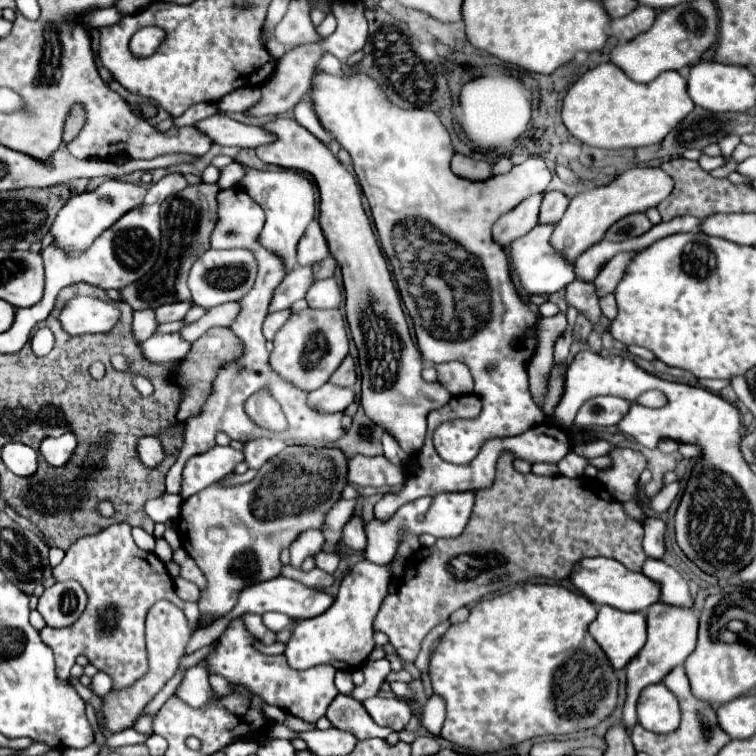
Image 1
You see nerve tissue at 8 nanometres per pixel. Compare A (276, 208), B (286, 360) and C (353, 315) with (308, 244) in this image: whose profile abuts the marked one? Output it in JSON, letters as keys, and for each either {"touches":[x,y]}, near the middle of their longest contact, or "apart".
{"A":{"touches":[299,239]},"B":"apart","C":{"touches":[324,235]}}

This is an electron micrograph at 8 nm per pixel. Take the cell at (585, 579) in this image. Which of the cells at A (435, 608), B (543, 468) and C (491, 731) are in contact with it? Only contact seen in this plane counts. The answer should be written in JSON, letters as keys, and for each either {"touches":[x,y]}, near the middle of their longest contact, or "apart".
{"A":{"touches":[604,557]},"B":"apart","C":{"touches":[590,599]}}

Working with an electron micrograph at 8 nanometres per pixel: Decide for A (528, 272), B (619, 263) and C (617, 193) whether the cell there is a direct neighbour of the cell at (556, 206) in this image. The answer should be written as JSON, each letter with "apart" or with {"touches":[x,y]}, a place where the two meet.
{"A":{"touches":[546,222]},"B":"apart","C":{"touches":[565,211]}}

